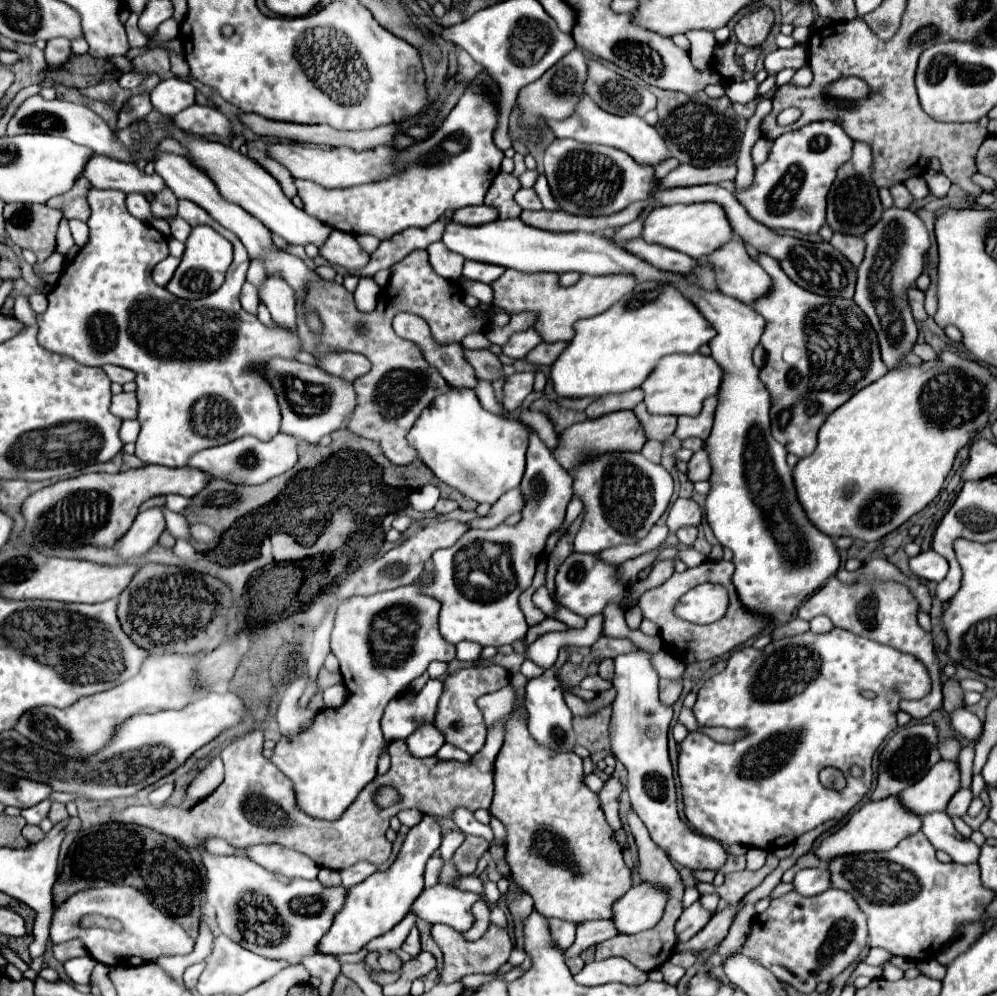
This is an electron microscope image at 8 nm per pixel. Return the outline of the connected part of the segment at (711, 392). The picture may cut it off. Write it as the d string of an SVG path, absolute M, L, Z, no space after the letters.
M699 352L695 354L669 354L659 360L655 372L643 380L641 390L645 392L643 404L647 404L647 412L665 416L697 416L701 412L703 400L707 396L715 396L719 392L723 380L723 368L717 366L717 362L711 356L703 356Z

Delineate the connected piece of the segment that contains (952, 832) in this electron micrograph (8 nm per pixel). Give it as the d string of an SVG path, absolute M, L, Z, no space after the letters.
M931 812L925 814L921 820L923 820L921 832L937 850L947 852L957 864L977 862L979 846L971 842L971 838L965 838L955 830L947 812Z

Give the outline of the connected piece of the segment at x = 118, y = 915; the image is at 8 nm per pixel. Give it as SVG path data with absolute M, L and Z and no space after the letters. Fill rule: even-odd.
M107 886L107 888L91 888L81 890L73 896L69 896L65 902L61 902L55 908L53 922L51 922L51 940L55 944L67 942L73 938L81 938L89 954L107 966L141 966L145 962L151 962L163 954L189 954L193 952L195 940L171 918L167 918L163 912L159 912L145 894L131 886ZM87 914L99 914L107 918L115 918L121 922L121 930L103 930L103 928L81 928L79 922Z

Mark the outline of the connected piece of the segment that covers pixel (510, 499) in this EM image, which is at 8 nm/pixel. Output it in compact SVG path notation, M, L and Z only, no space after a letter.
M515 488L515 490L509 490L505 492L489 510L487 516L483 518L473 518L467 522L469 528L495 528L499 526L509 514L513 512L519 512L523 508L523 498L521 498L521 490Z

